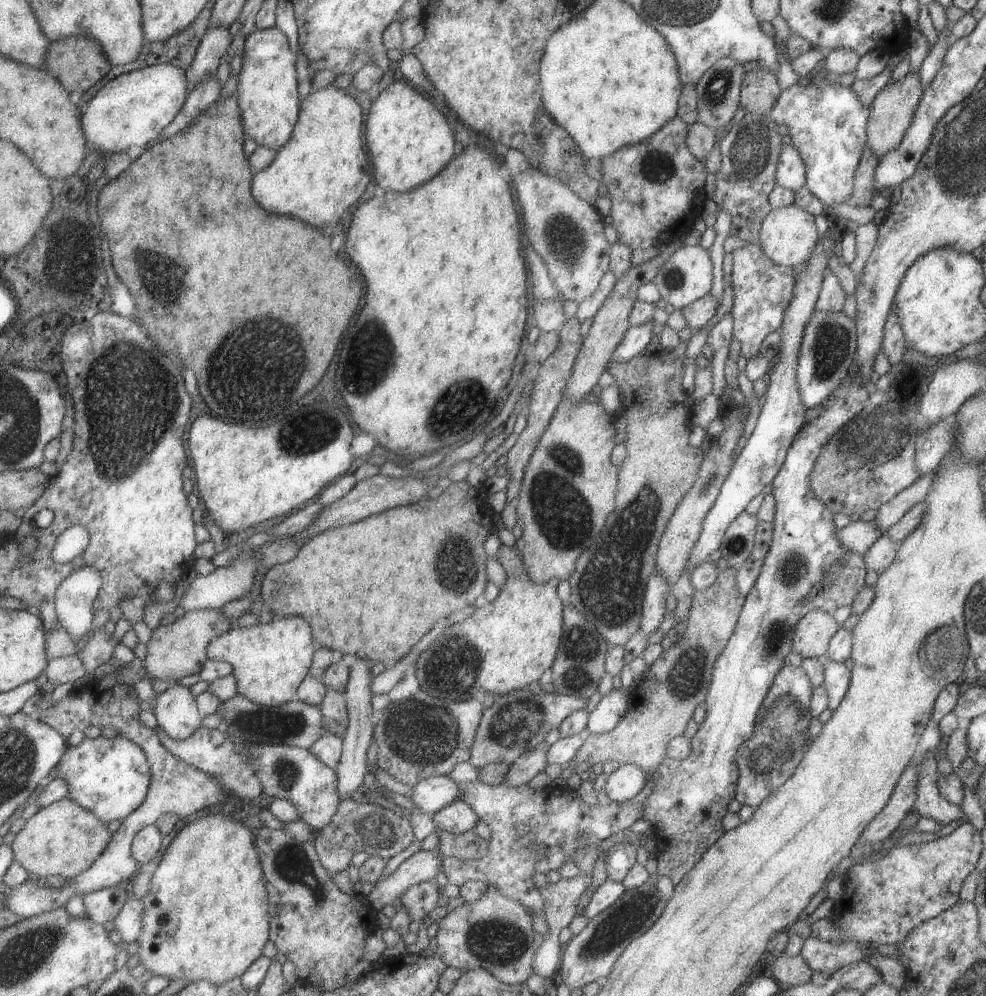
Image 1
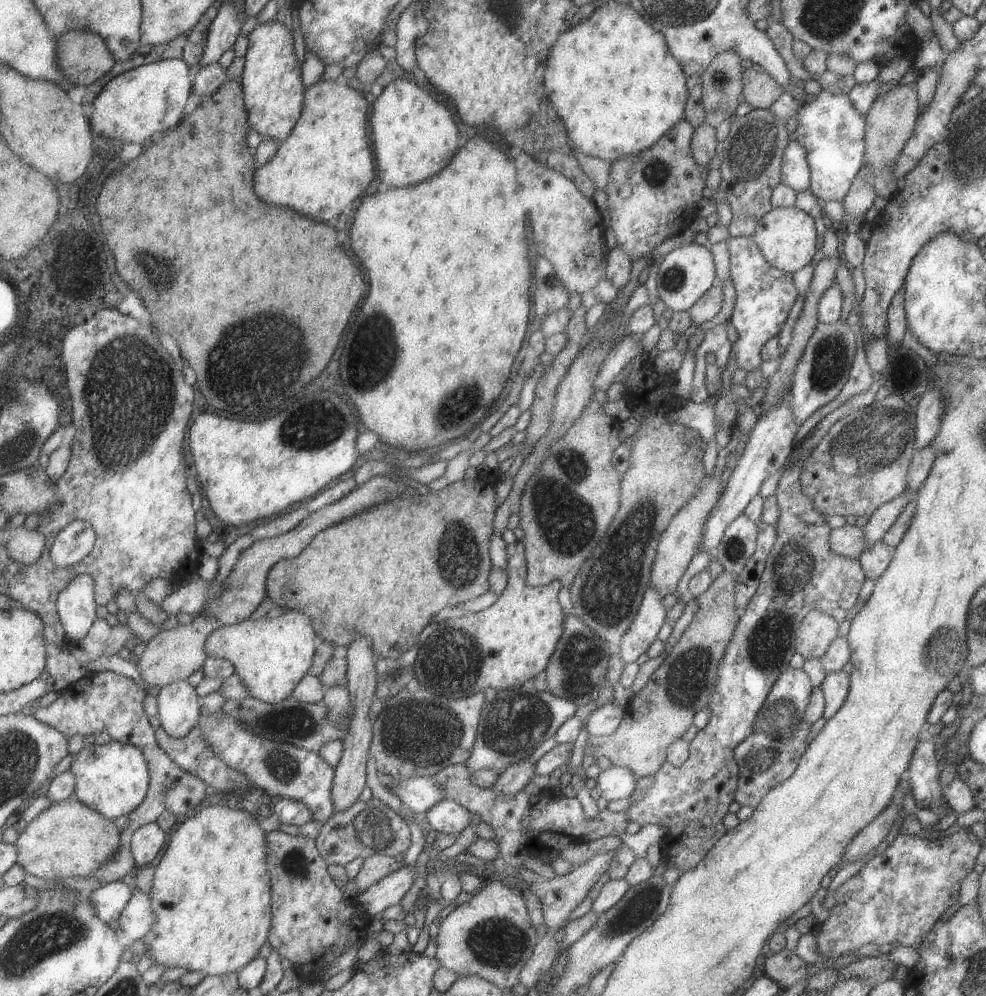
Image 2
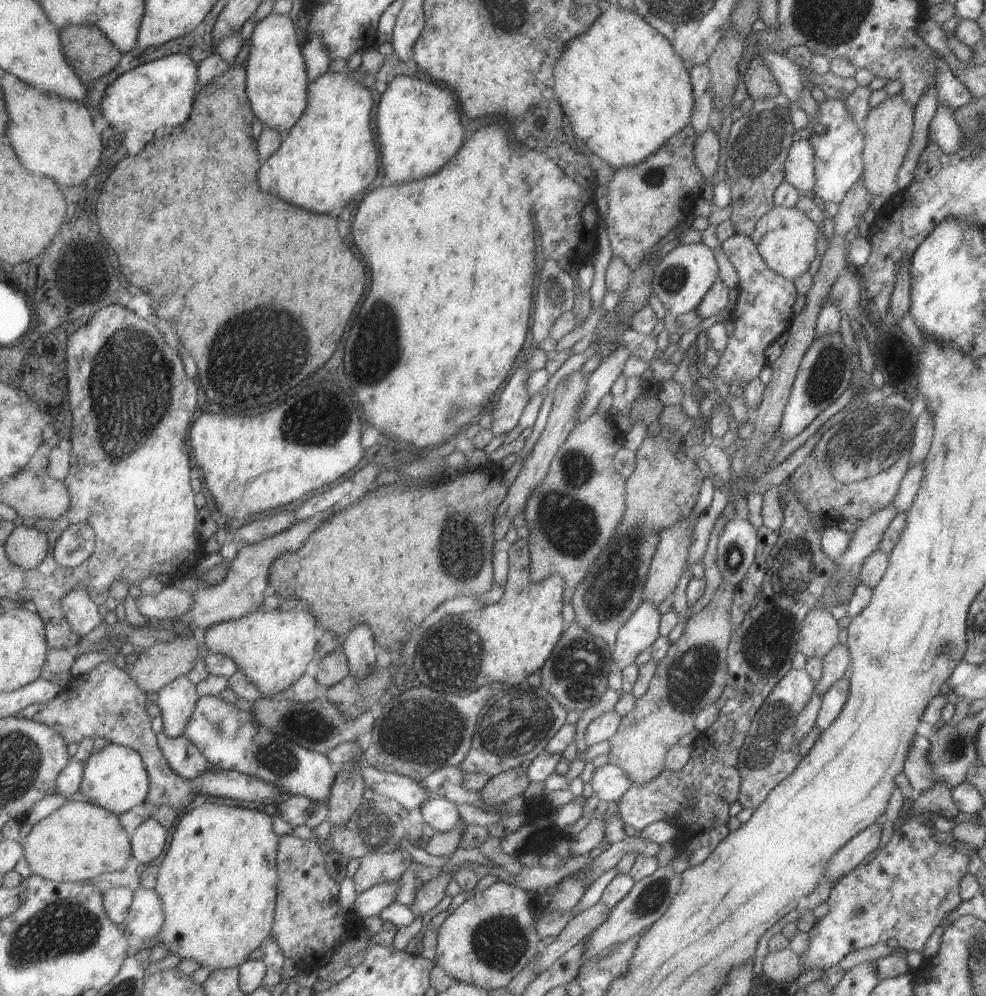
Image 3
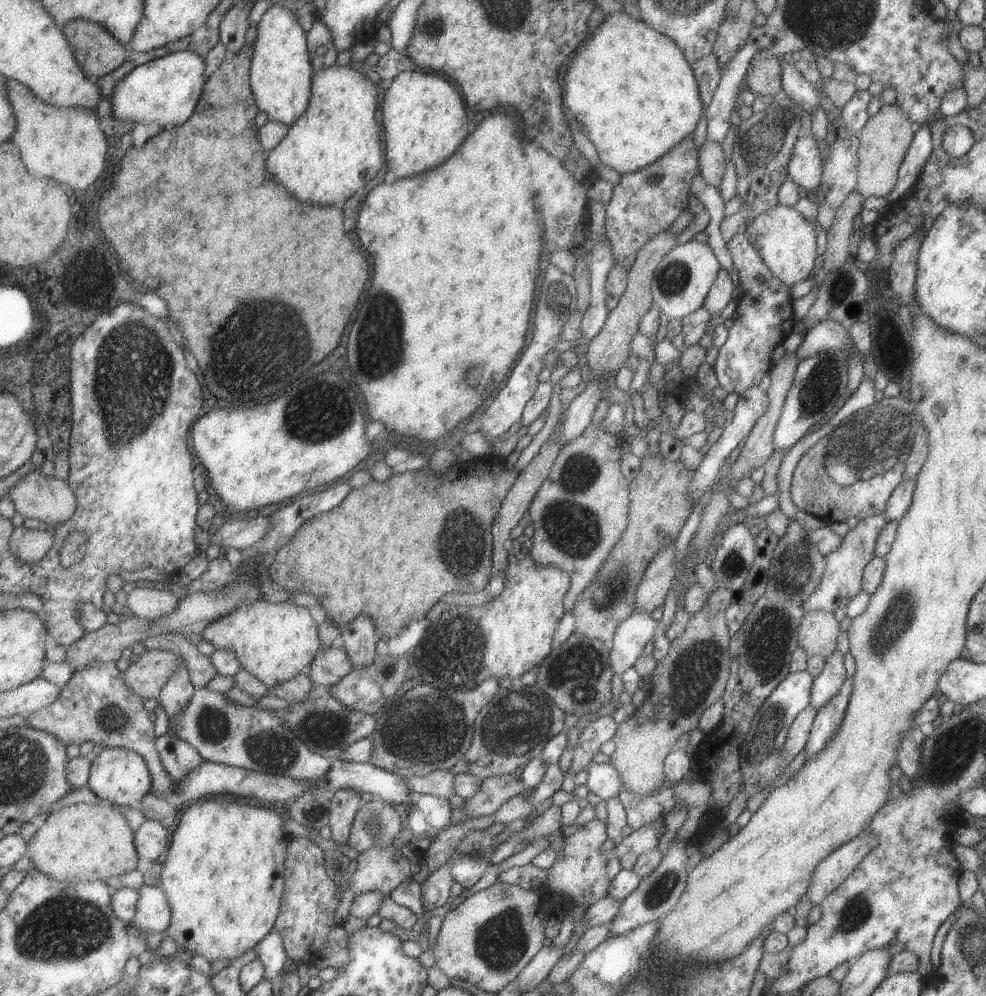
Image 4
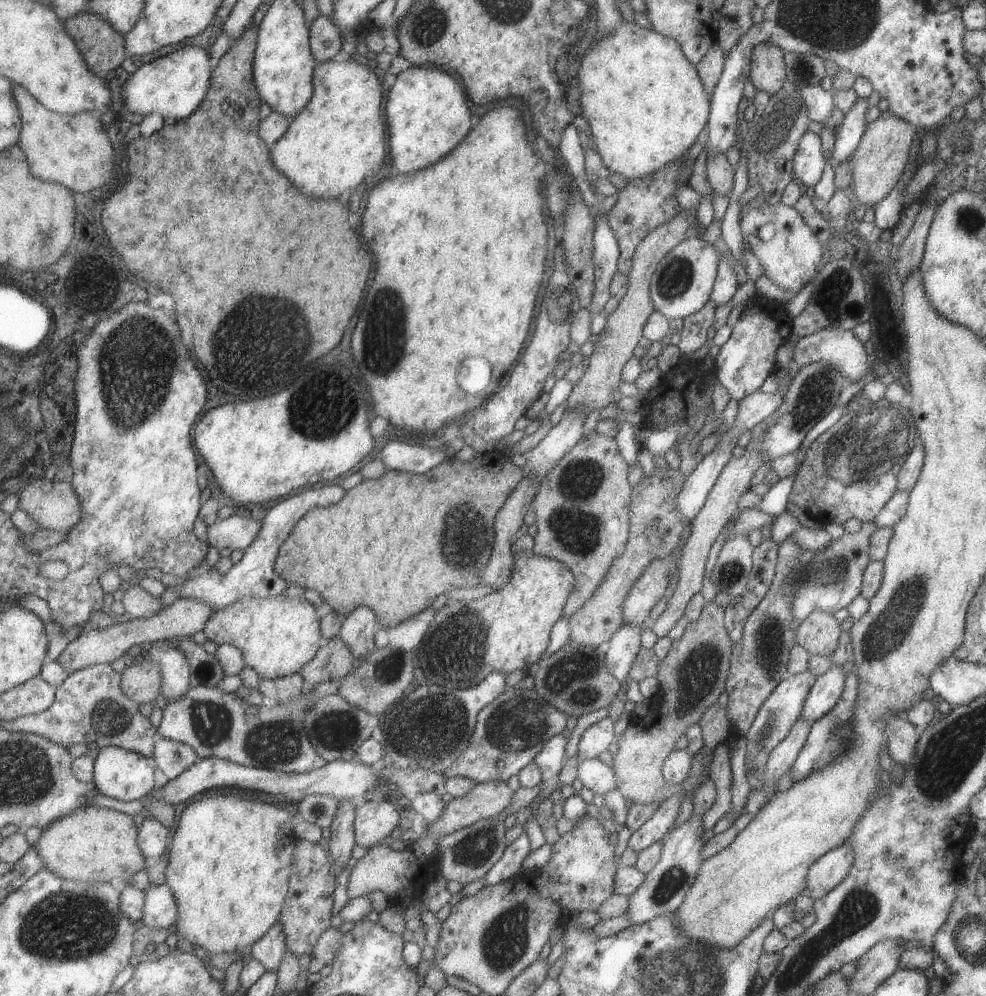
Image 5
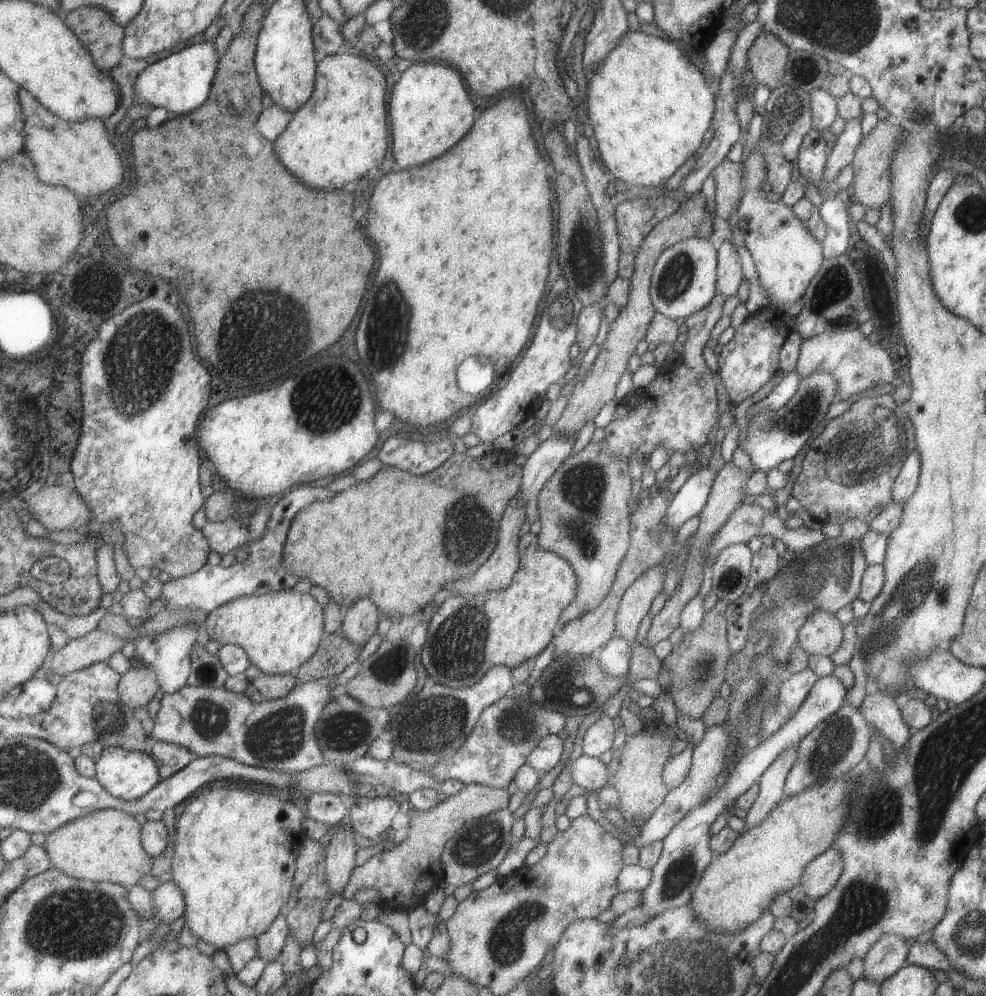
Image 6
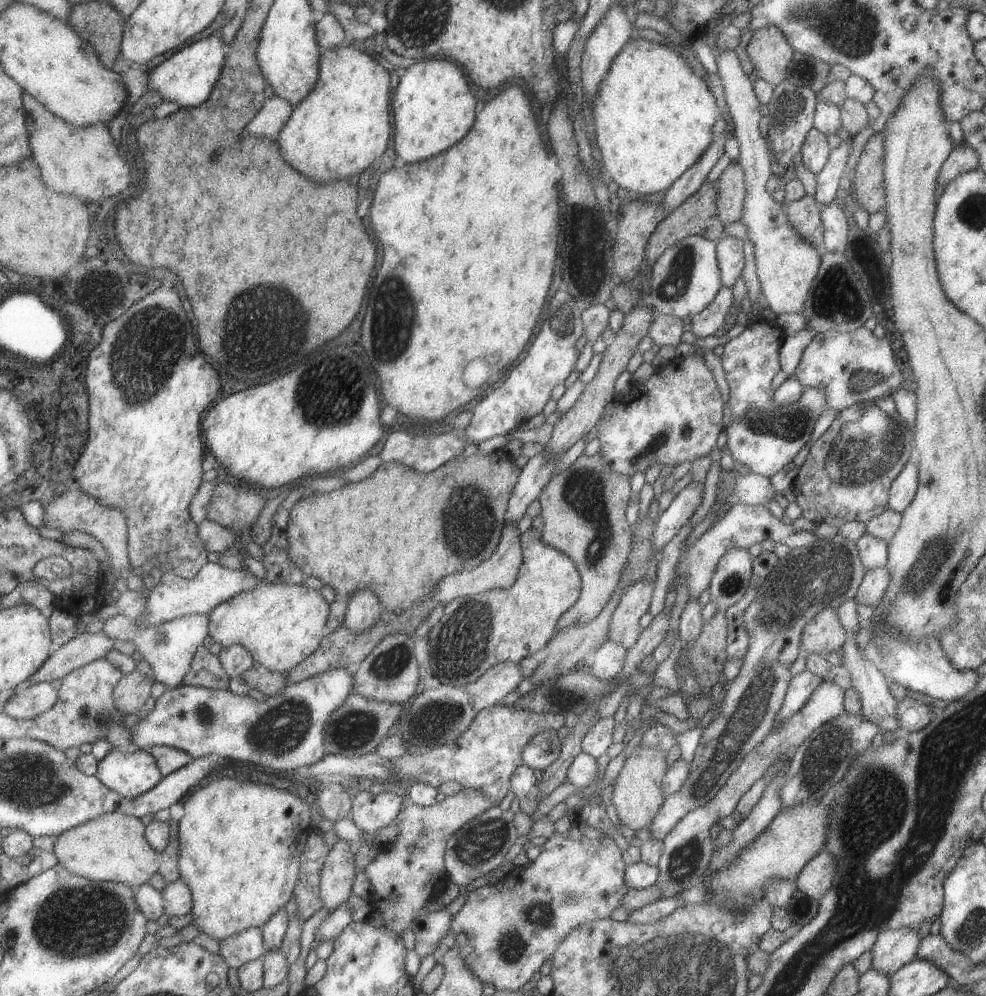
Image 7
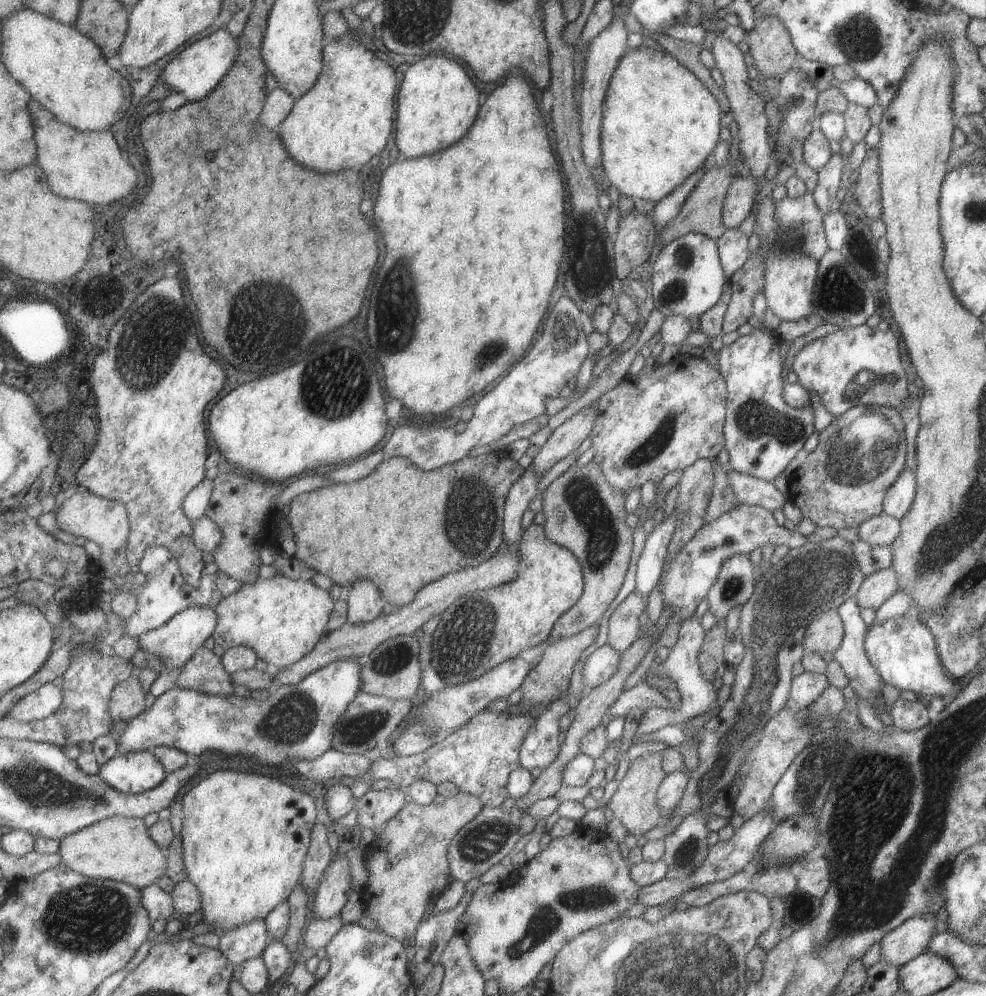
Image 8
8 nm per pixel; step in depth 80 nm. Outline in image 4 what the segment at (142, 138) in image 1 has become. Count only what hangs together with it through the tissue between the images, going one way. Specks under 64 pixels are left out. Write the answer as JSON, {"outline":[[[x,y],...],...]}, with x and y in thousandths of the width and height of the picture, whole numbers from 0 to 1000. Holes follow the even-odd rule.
{"outline":[[[185,51],[155,60],[127,76],[115,94],[115,116],[127,122],[162,124],[173,131],[190,123],[200,111],[211,77],[208,58],[195,51]]]}

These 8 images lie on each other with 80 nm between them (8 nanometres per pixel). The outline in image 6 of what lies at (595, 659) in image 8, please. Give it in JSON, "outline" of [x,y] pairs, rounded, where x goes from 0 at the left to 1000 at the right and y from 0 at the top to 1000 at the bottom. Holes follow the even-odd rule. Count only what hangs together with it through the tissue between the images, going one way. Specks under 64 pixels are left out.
{"outline":[[[622,638],[604,657],[610,673],[617,678],[633,682],[637,677],[641,647],[628,638]]]}

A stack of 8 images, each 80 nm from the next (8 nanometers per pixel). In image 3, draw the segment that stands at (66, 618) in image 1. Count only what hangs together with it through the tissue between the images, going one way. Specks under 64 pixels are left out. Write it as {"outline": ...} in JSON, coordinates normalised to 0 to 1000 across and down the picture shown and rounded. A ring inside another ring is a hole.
{"outline":[[[80,586],[78,590],[72,592],[64,600],[64,612],[70,622],[70,628],[80,640],[92,637],[97,629],[102,624],[98,613],[99,607],[94,604],[94,600],[88,594],[86,586]]]}

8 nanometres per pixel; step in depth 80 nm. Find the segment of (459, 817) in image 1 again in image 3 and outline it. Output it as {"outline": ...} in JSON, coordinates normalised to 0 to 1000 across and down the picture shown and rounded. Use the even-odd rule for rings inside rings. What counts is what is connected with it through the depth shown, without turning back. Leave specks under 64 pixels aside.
{"outline":[[[436,800],[429,803],[426,820],[430,827],[444,835],[452,835],[468,827],[463,808],[448,800]]]}

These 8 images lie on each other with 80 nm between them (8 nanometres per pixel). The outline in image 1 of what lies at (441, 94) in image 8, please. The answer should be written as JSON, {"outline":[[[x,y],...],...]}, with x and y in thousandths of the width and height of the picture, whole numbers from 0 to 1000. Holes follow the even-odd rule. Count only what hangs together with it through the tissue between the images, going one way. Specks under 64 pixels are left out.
{"outline":[[[412,80],[402,81],[388,88],[374,106],[368,133],[369,148],[376,159],[377,180],[388,191],[415,193],[447,173],[460,158],[461,143],[453,118],[434,99]]]}

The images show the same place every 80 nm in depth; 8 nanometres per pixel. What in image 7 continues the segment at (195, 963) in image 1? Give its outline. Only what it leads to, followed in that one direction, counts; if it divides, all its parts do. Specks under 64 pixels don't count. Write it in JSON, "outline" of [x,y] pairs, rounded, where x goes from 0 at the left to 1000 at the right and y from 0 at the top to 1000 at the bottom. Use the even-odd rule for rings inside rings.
{"outline":[[[225,780],[202,792],[187,805],[188,818],[182,824],[183,862],[181,868],[183,871],[183,883],[188,885],[190,890],[193,890],[196,897],[195,927],[202,936],[204,935],[213,942],[220,944],[222,948],[224,945],[232,943],[233,940],[244,939],[245,936],[253,935],[254,933],[269,932],[270,928],[274,926],[275,921],[281,918],[293,906],[298,898],[302,876],[305,873],[305,857],[309,853],[311,837],[317,831],[316,823],[313,821],[313,811],[307,805],[307,799],[295,796],[295,792],[288,794],[281,793],[281,791],[277,791],[275,788],[264,787],[262,785],[257,787],[253,784],[244,785],[239,781],[235,783],[234,781]]]}

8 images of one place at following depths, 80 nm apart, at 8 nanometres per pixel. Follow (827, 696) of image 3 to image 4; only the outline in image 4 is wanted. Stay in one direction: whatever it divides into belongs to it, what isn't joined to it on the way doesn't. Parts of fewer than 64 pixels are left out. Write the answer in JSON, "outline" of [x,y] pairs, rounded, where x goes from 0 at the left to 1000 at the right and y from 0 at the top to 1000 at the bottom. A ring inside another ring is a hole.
{"outline":[[[857,681],[854,689],[839,703],[833,711],[828,713],[817,749],[816,764],[831,756],[836,750],[845,733],[850,732],[855,722],[864,693],[864,681]]]}

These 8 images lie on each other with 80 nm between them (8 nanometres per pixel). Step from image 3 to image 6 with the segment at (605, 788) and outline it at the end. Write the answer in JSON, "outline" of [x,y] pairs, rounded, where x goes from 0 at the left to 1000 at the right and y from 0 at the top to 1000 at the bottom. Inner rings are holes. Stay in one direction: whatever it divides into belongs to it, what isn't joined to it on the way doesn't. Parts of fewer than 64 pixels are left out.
{"outline":[[[588,758],[578,770],[580,785],[596,794],[606,795],[615,787],[621,786],[618,768],[606,760]]]}

